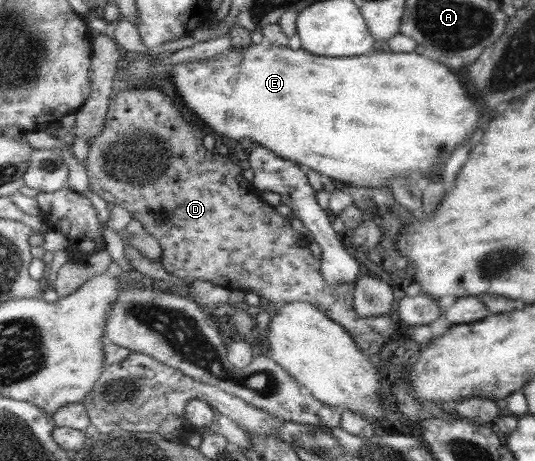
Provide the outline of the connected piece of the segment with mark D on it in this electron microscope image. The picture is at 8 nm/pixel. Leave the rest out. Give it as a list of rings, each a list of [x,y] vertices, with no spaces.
[[[122,88],[116,92],[111,100],[108,114],[106,117],[106,128],[104,132],[97,136],[89,145],[88,156],[86,159],[85,169],[87,170],[88,177],[88,189],[101,196],[103,200],[127,210],[132,217],[137,219],[145,228],[147,233],[156,237],[164,248],[164,254],[162,257],[162,264],[164,268],[173,275],[183,278],[189,283],[196,279],[210,281],[215,284],[221,284],[221,287],[229,288],[230,290],[242,290],[256,293],[261,297],[264,303],[268,303],[271,310],[279,309],[283,306],[289,305],[291,302],[307,302],[313,304],[315,307],[320,308],[331,319],[336,320],[337,323],[343,327],[347,327],[351,331],[352,336],[359,343],[360,350],[365,354],[371,355],[379,353],[379,349],[383,347],[384,343],[389,341],[391,333],[395,331],[395,323],[391,321],[391,317],[373,316],[365,317],[356,312],[355,299],[356,299],[356,284],[355,283],[342,283],[341,285],[329,285],[328,280],[324,278],[323,268],[321,267],[322,258],[317,259],[309,245],[311,242],[307,240],[307,237],[299,231],[295,231],[291,227],[291,223],[288,218],[283,217],[281,213],[277,213],[274,207],[269,204],[263,203],[258,189],[254,186],[254,183],[249,183],[243,175],[243,170],[246,167],[245,162],[241,162],[239,158],[235,158],[231,155],[219,155],[217,153],[207,149],[203,145],[203,137],[205,133],[201,129],[197,129],[194,125],[191,125],[191,121],[187,121],[181,113],[179,107],[175,107],[175,99],[164,95],[161,90],[156,89],[137,89],[133,90]]]

